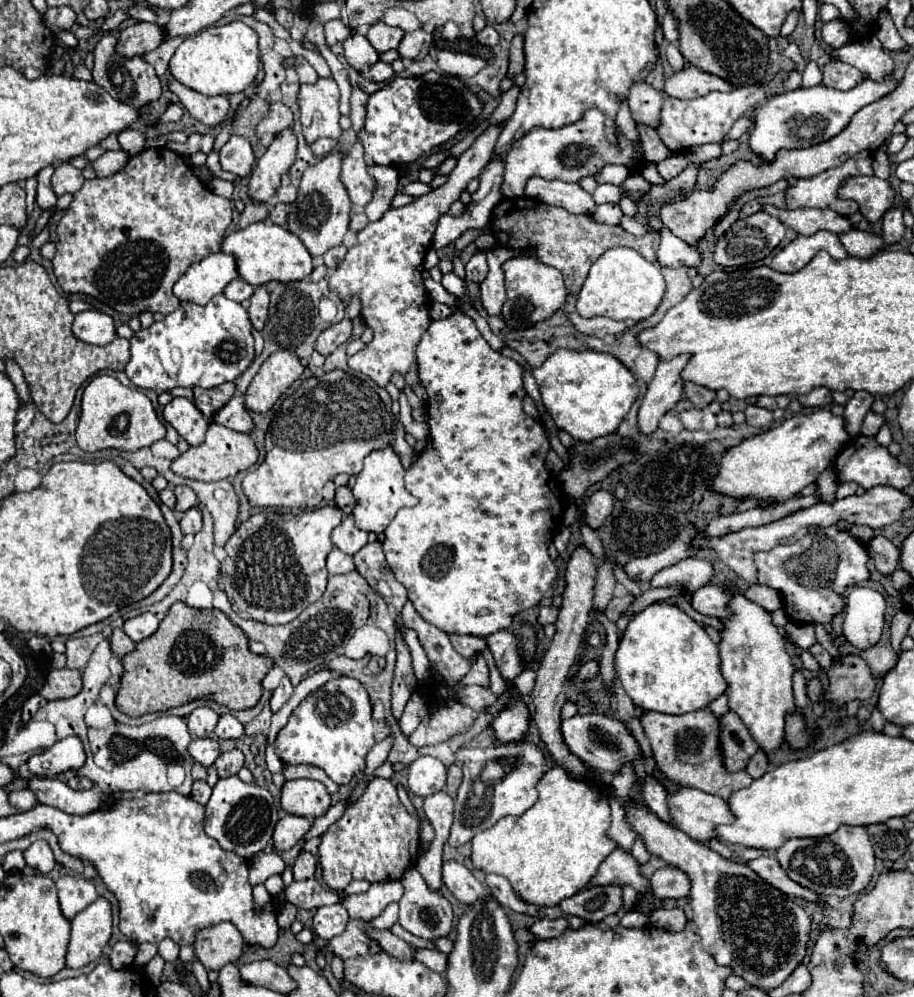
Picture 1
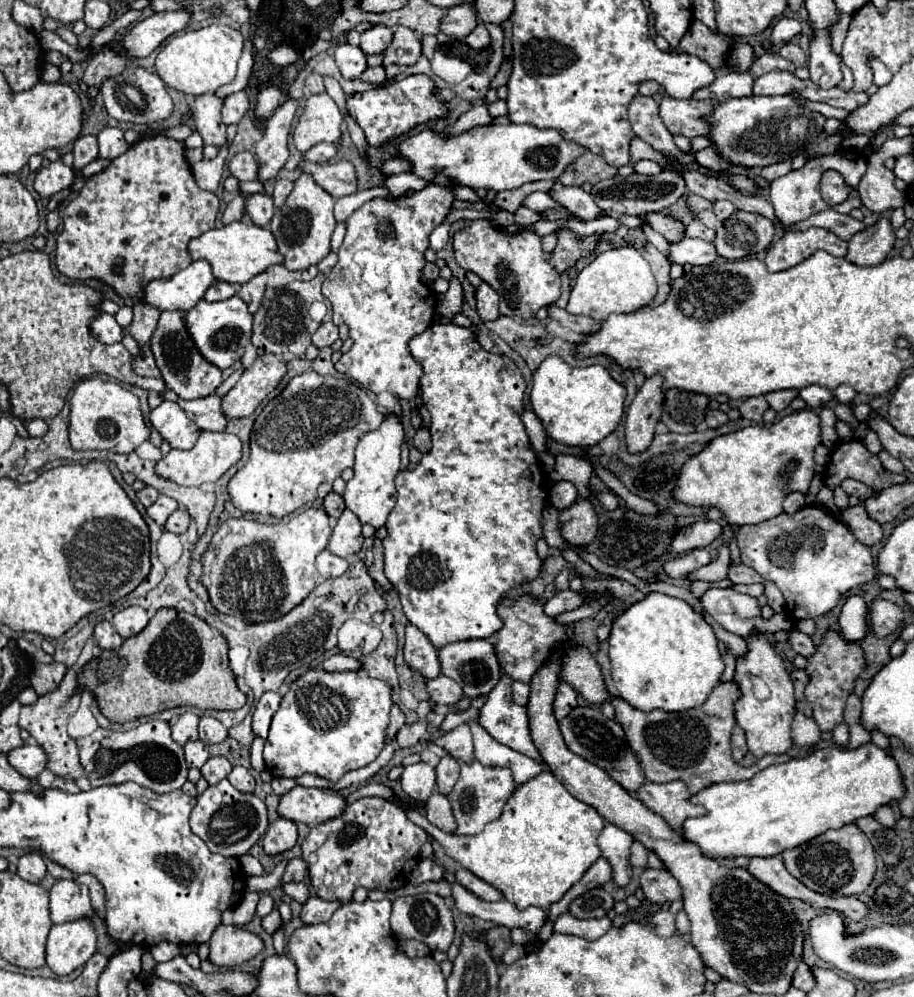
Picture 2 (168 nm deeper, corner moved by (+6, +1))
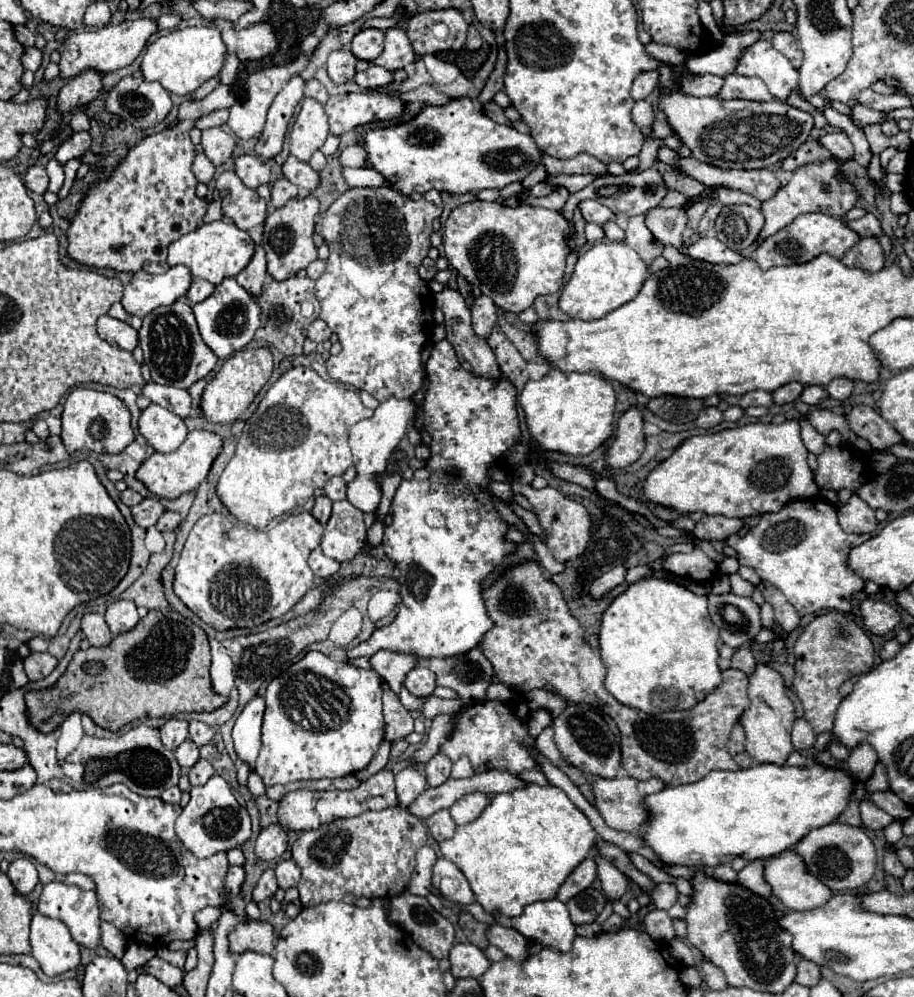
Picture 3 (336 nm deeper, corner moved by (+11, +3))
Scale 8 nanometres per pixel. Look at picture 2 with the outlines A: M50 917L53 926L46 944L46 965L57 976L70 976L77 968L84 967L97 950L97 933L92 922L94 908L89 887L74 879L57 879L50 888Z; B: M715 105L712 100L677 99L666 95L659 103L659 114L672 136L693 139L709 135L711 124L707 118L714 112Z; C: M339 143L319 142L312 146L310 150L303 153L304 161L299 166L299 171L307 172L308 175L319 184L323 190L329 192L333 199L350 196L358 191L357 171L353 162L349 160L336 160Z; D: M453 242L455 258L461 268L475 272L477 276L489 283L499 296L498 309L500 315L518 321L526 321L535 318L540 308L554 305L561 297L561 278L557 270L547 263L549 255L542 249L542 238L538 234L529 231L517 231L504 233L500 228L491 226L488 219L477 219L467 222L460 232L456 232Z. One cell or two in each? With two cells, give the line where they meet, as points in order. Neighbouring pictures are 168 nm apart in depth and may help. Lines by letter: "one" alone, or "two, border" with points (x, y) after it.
A: two, border (91, 917), (82, 915), (76, 919), (53, 925)
B: one
C: two, border (335, 160), (321, 164), (304, 161)
D: one

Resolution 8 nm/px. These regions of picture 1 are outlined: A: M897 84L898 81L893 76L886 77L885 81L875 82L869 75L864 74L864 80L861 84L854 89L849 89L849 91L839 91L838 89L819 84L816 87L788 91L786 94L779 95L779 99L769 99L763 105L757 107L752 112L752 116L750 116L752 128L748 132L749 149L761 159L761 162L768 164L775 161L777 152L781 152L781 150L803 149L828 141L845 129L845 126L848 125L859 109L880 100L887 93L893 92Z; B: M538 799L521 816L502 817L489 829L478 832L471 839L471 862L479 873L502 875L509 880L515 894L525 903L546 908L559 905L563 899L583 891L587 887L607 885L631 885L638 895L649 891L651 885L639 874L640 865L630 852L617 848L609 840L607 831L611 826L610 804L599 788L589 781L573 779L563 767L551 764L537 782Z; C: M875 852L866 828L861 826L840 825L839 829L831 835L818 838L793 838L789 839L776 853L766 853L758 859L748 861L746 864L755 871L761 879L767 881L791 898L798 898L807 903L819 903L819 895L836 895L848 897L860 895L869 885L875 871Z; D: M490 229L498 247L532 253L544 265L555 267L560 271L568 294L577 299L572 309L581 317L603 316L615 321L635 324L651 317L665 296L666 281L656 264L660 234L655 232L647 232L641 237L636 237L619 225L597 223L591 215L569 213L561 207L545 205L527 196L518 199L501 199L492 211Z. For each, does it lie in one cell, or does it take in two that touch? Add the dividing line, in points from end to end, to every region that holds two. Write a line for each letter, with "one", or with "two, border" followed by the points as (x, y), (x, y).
A: one
B: two, border (616, 848), (598, 865), (598, 869), (588, 881), (588, 886)
C: two, border (775, 853), (780, 866), (790, 878), (819, 894)
D: two, border (655, 263), (627, 246), (609, 248), (588, 270), (576, 298)

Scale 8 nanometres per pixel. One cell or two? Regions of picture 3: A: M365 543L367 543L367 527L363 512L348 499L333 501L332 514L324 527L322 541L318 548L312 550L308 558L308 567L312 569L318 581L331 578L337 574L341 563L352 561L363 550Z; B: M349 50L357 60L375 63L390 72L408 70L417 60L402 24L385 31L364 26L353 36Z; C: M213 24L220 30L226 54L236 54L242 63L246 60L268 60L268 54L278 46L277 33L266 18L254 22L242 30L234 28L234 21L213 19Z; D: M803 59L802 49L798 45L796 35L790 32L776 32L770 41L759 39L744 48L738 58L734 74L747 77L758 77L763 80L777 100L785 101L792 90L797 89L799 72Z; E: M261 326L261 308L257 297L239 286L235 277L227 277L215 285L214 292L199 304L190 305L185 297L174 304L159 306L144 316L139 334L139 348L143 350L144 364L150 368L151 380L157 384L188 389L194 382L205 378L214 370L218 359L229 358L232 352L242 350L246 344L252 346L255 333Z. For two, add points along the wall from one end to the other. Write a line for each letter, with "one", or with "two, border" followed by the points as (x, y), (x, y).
A: two, border (319, 546), (327, 557), (332, 557), (340, 563)
B: two, border (384, 31), (382, 51), (373, 62)
C: one
D: two, border (770, 41), (783, 55), (796, 69)
E: two, border (192, 305), (191, 310), (201, 338), (218, 358)

